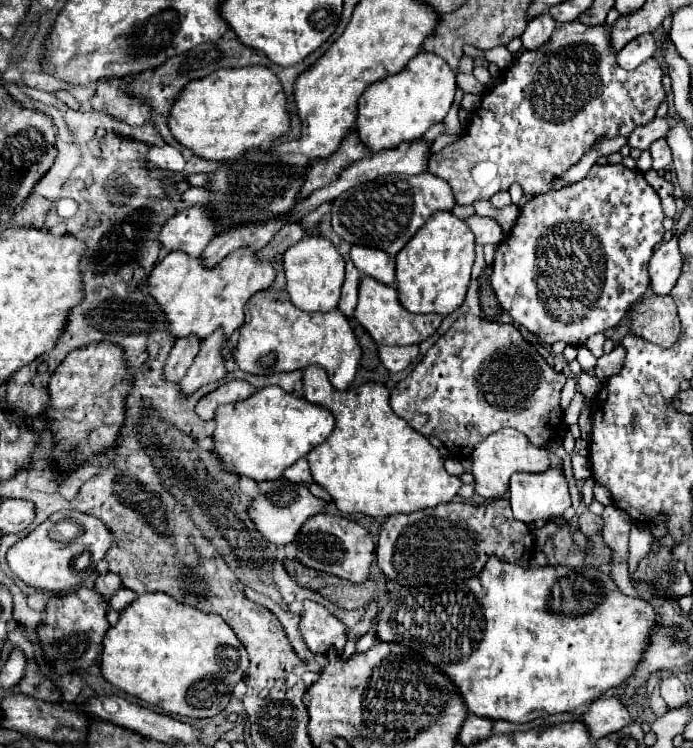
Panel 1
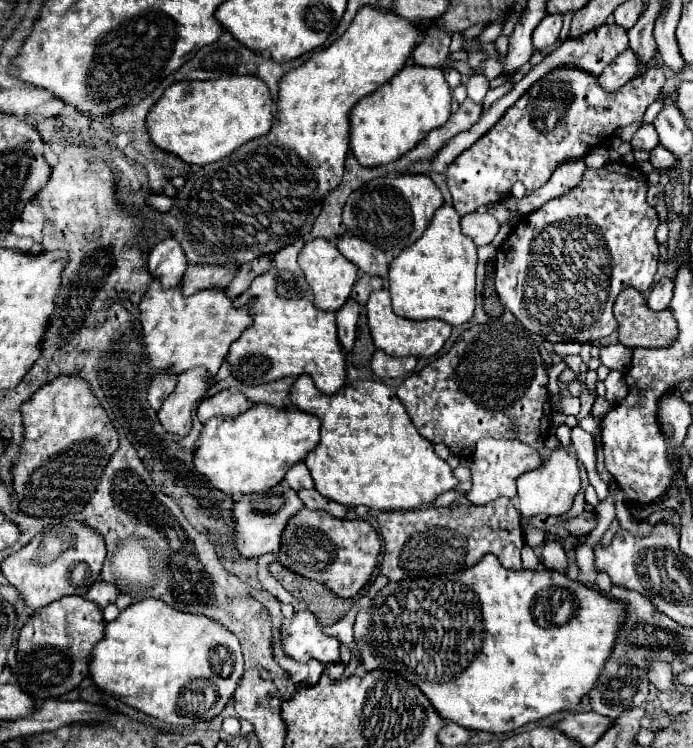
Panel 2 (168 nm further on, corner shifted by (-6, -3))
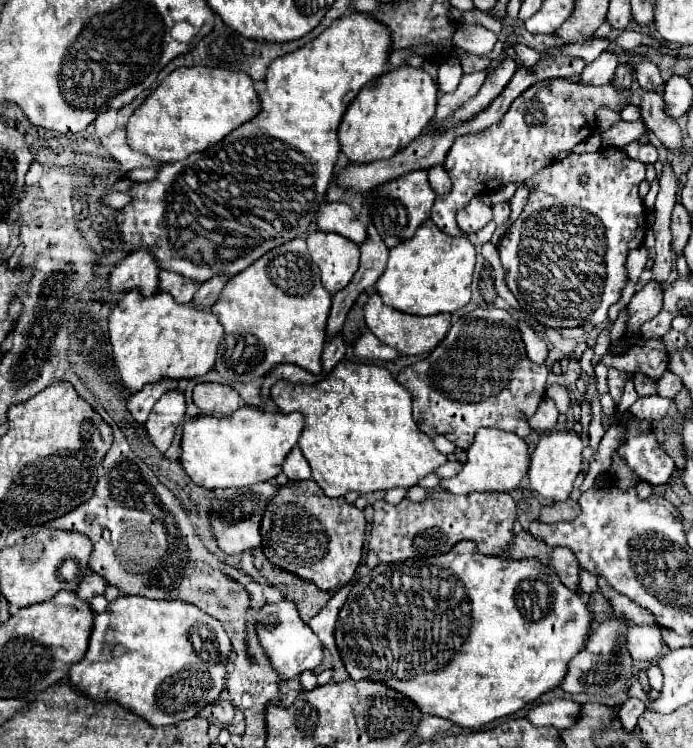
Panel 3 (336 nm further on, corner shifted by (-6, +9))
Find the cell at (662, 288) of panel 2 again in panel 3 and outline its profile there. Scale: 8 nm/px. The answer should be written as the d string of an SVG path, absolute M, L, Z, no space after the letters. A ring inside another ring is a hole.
M649 282L641 292L635 292L631 302L627 304L627 328L623 336L623 348L629 348L635 344L635 340L641 338L639 328L643 322L657 316L661 310L661 288L657 288L655 282Z

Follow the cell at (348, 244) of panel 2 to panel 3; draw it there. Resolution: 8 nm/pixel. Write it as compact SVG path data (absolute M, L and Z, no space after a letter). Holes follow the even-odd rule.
M325 202L323 208L317 210L317 228L321 232L335 232L349 238L355 244L365 242L367 230L355 218L353 210L343 202Z

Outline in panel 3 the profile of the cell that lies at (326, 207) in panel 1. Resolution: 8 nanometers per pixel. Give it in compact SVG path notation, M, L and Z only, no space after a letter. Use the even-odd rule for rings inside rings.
M305 238L273 248L245 272L231 276L211 312L219 316L225 336L217 350L215 372L227 382L251 382L265 376L273 366L291 362L311 374L321 372L321 350L331 294L321 284Z

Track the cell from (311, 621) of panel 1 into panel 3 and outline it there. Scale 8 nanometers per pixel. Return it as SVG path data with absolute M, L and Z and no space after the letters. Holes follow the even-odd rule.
M281 600L275 604L263 604L255 616L255 632L259 644L269 658L273 670L281 680L289 680L299 676L305 670L315 670L323 656L323 646L313 630L299 618L299 612L293 602Z

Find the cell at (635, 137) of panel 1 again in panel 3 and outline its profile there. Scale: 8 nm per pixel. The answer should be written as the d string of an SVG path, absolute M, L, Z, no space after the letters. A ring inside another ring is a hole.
M619 120L617 124L613 124L609 130L599 132L601 134L601 142L603 146L613 146L613 148L623 148L633 140L639 140L645 134L645 124L643 122L623 122Z

